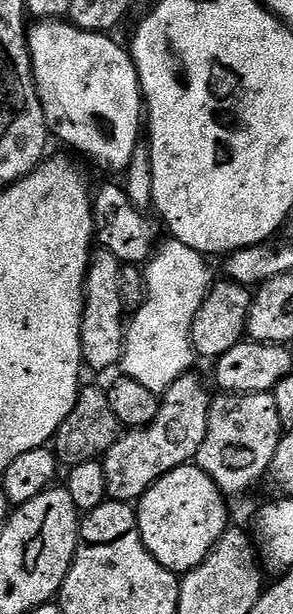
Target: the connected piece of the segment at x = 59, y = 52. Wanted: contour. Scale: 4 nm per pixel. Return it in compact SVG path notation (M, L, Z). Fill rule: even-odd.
M39 19L27 30L27 50L31 52L31 74L35 77L48 130L77 152L92 157L101 168L125 171L134 149L141 143L145 98L134 59L111 37L106 32L79 29L67 19Z

